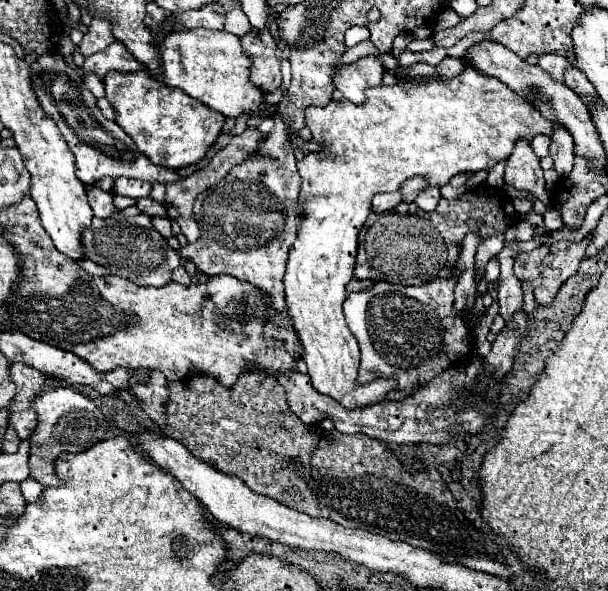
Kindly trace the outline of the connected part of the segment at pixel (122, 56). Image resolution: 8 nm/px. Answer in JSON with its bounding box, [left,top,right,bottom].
[82,41,146,79]

